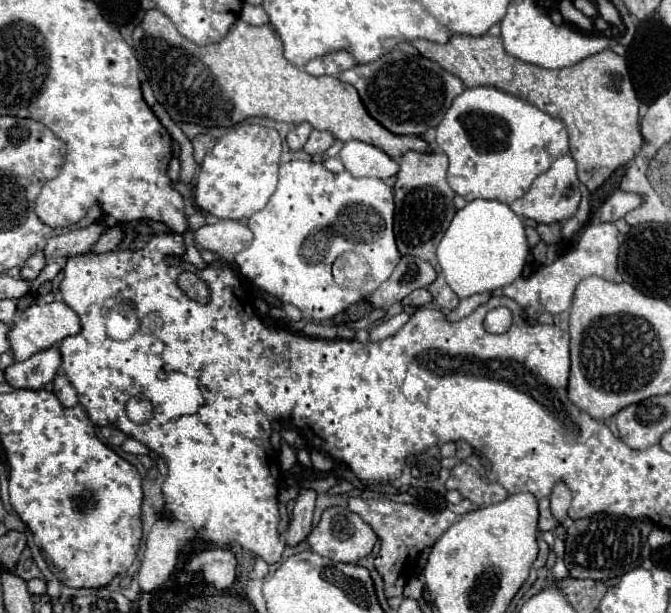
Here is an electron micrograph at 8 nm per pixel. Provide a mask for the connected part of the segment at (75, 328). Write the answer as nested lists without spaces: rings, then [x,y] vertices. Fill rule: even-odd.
[[[52,301],[52,303],[34,303],[28,309],[22,311],[20,319],[10,327],[8,331],[8,341],[10,341],[10,351],[14,355],[14,361],[24,361],[32,357],[38,351],[44,351],[58,341],[62,341],[68,335],[76,335],[80,331],[80,321],[78,315],[62,301]]]

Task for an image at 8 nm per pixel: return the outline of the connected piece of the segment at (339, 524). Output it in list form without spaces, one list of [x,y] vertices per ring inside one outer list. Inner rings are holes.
[[[328,507],[322,513],[318,525],[306,537],[306,541],[314,553],[340,561],[340,563],[358,563],[362,557],[366,557],[372,551],[376,539],[378,537],[372,531],[372,527],[368,523],[364,523],[356,513],[348,511],[346,507]]]

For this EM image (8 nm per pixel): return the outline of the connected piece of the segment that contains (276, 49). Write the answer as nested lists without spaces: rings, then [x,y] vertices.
[[[150,9],[146,11],[142,25],[134,29],[132,39],[134,39],[136,57],[154,89],[156,99],[166,107],[166,111],[176,123],[186,121],[186,123],[196,123],[204,127],[232,127],[248,117],[268,117],[284,123],[310,123],[314,129],[330,131],[336,139],[342,139],[342,141],[358,139],[358,141],[370,143],[382,149],[392,159],[404,155],[406,151],[432,151],[430,145],[424,141],[424,135],[390,135],[386,127],[382,127],[376,119],[370,119],[366,107],[362,107],[358,91],[352,85],[342,83],[338,77],[328,77],[328,75],[312,77],[304,69],[294,67],[284,57],[282,41],[270,23],[252,27],[238,19],[220,43],[198,47],[186,37],[182,37],[174,27],[174,23],[164,13],[160,13],[158,9]]]

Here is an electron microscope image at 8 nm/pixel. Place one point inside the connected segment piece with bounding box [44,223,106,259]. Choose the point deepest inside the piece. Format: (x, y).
(77, 242)

